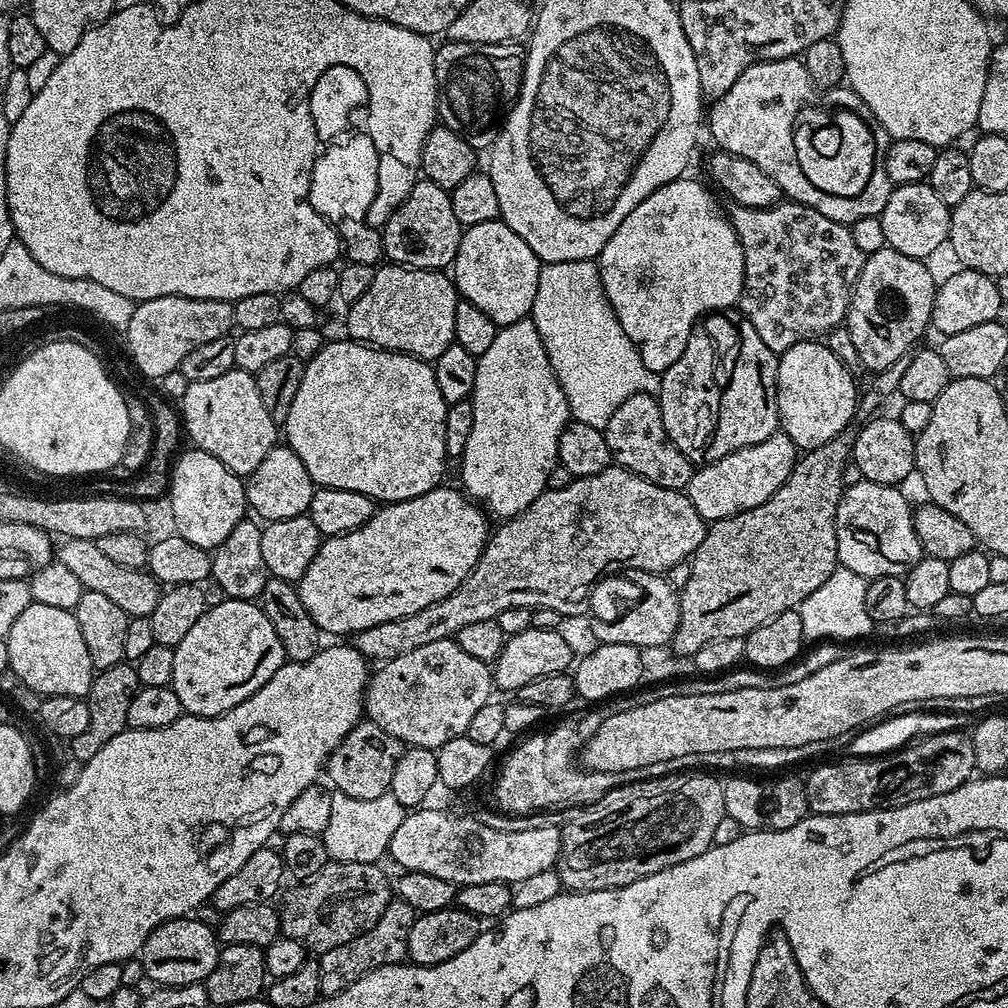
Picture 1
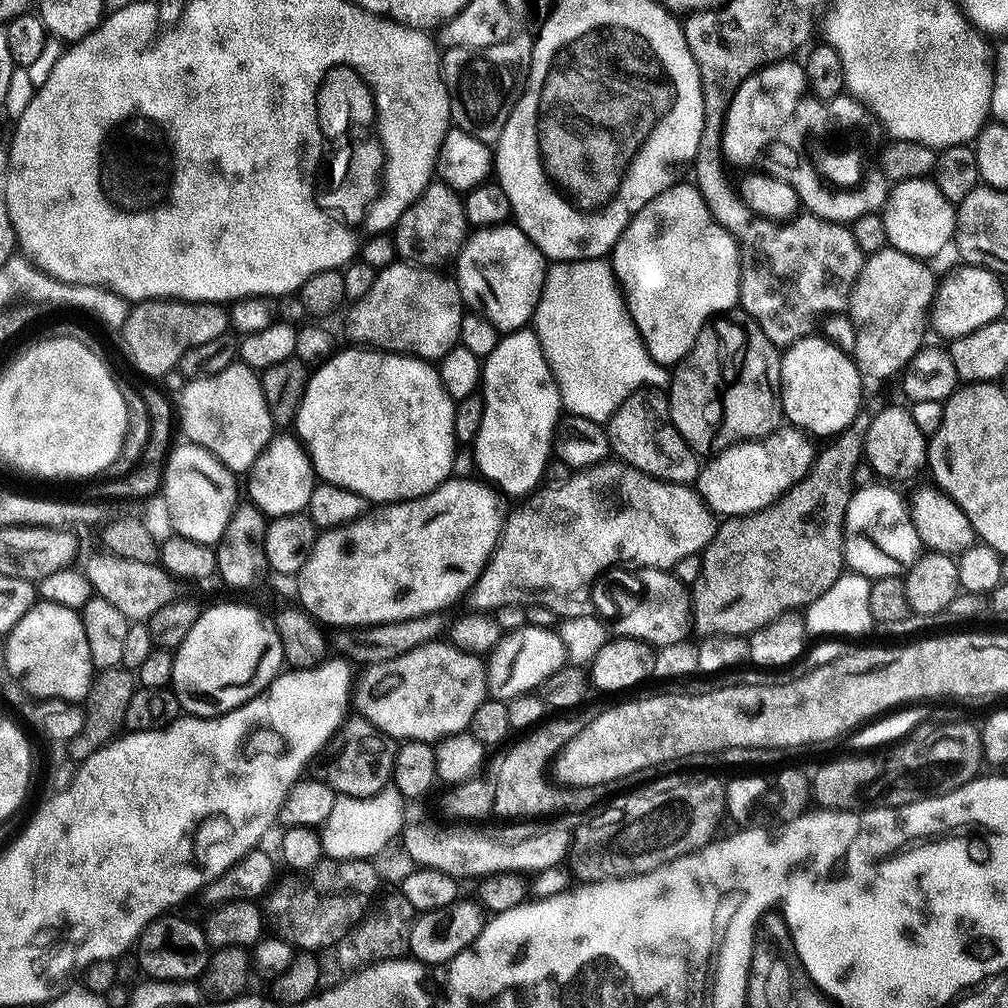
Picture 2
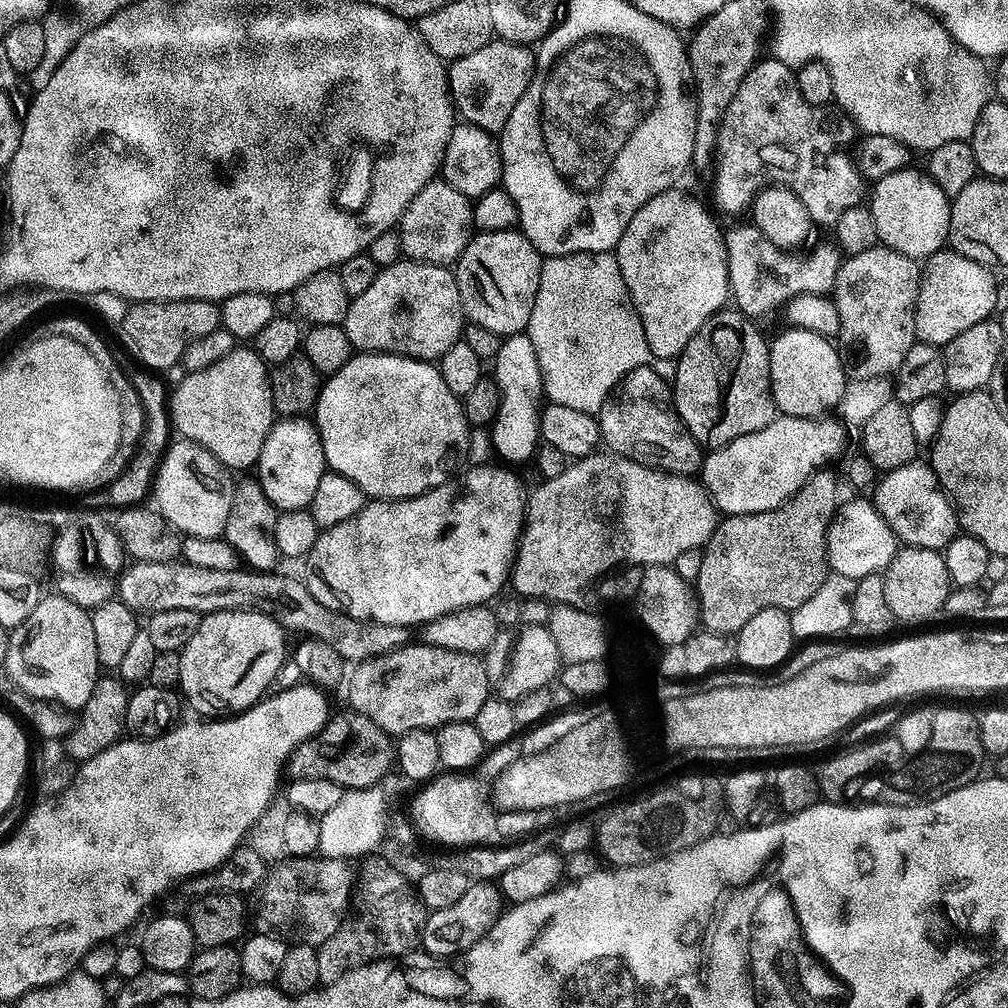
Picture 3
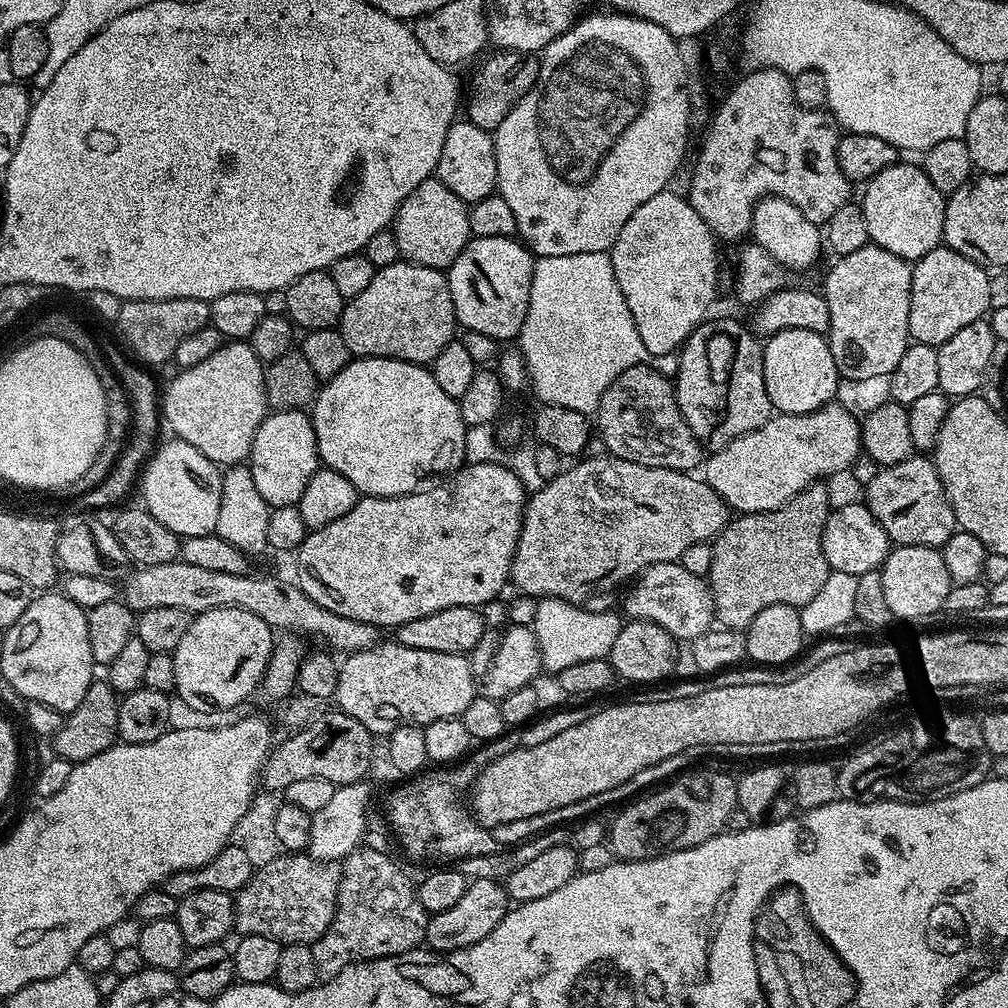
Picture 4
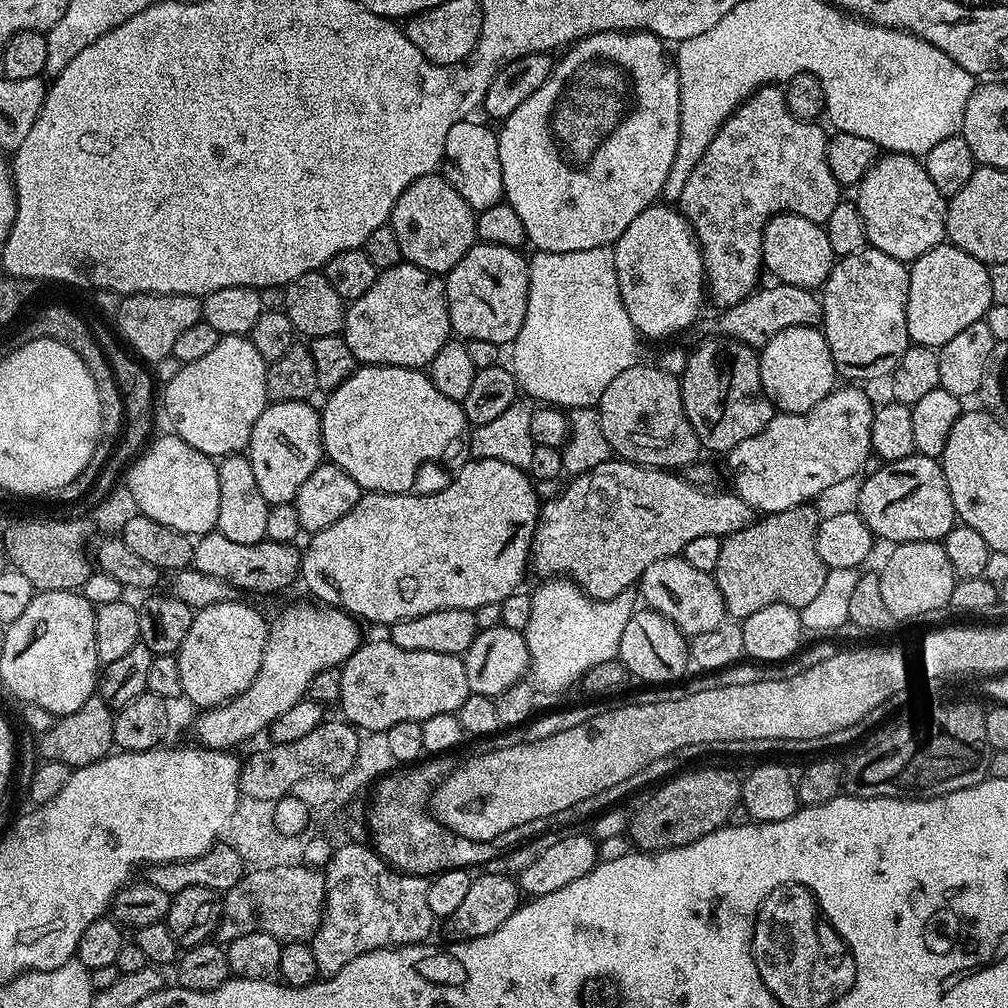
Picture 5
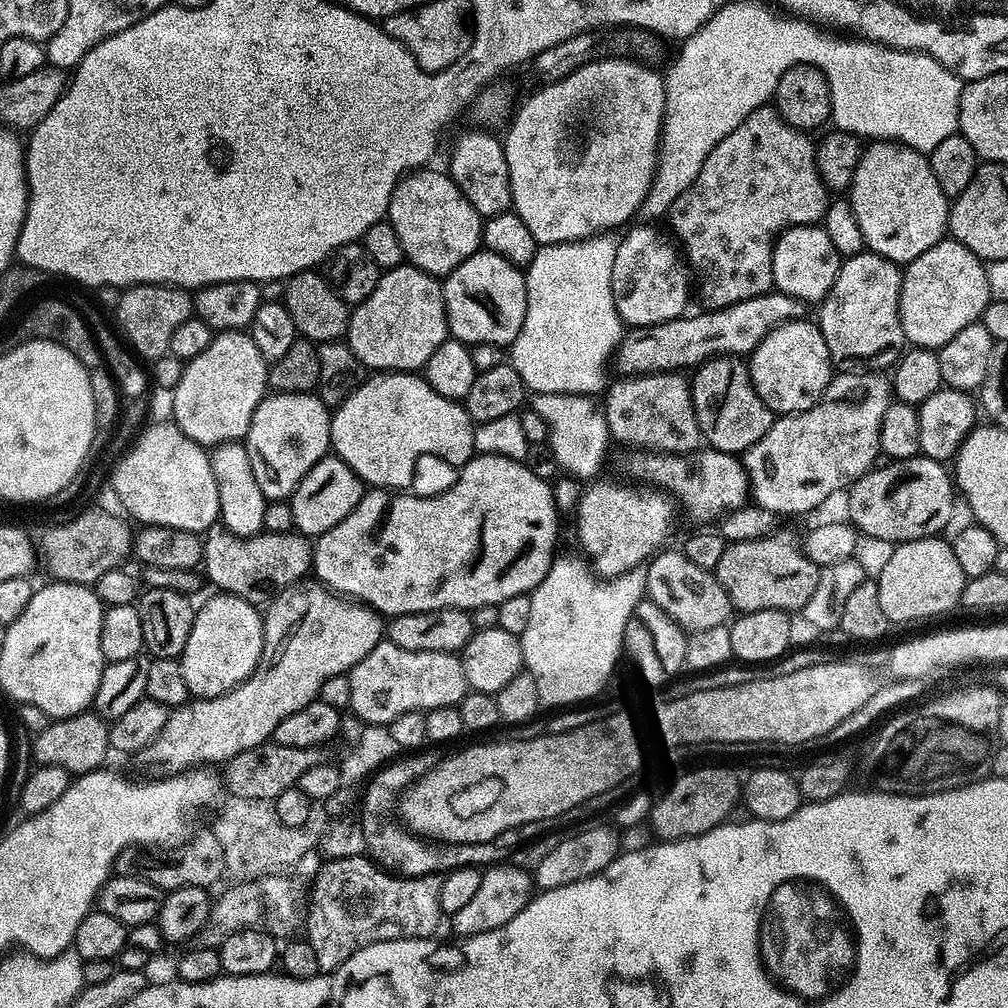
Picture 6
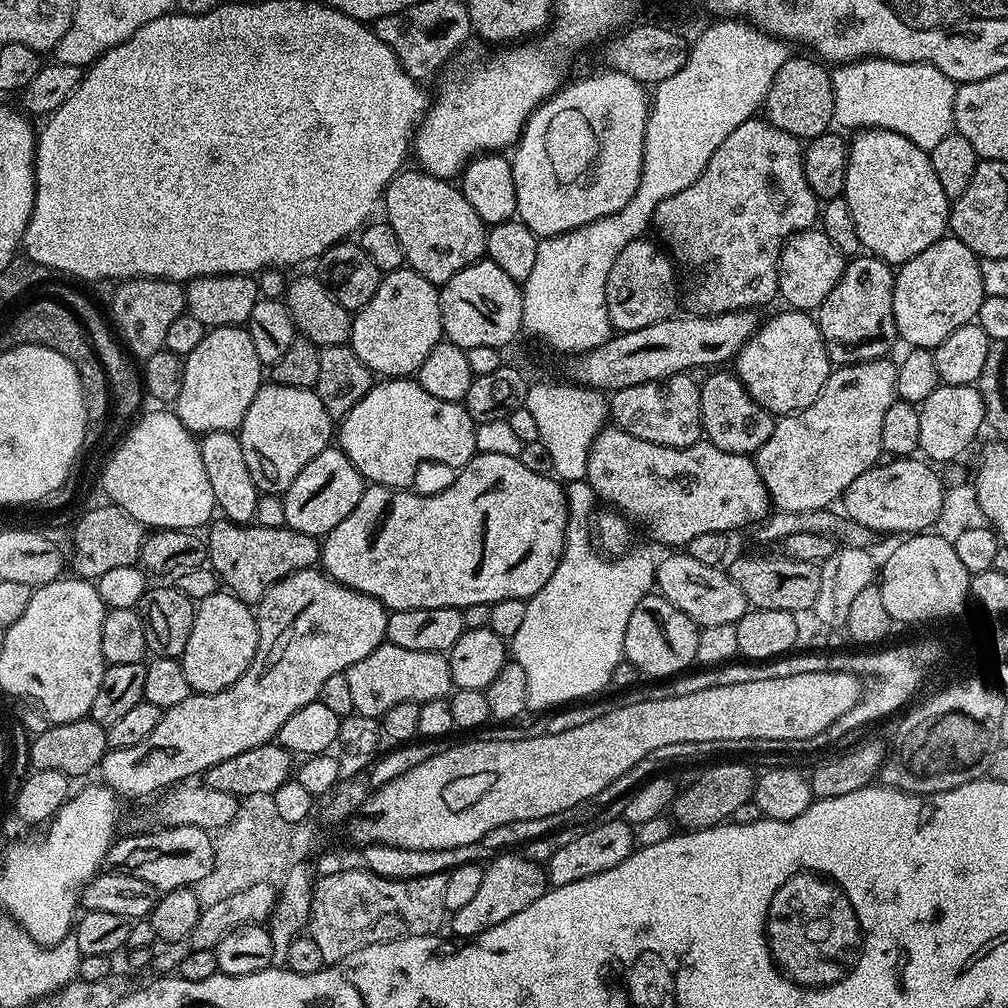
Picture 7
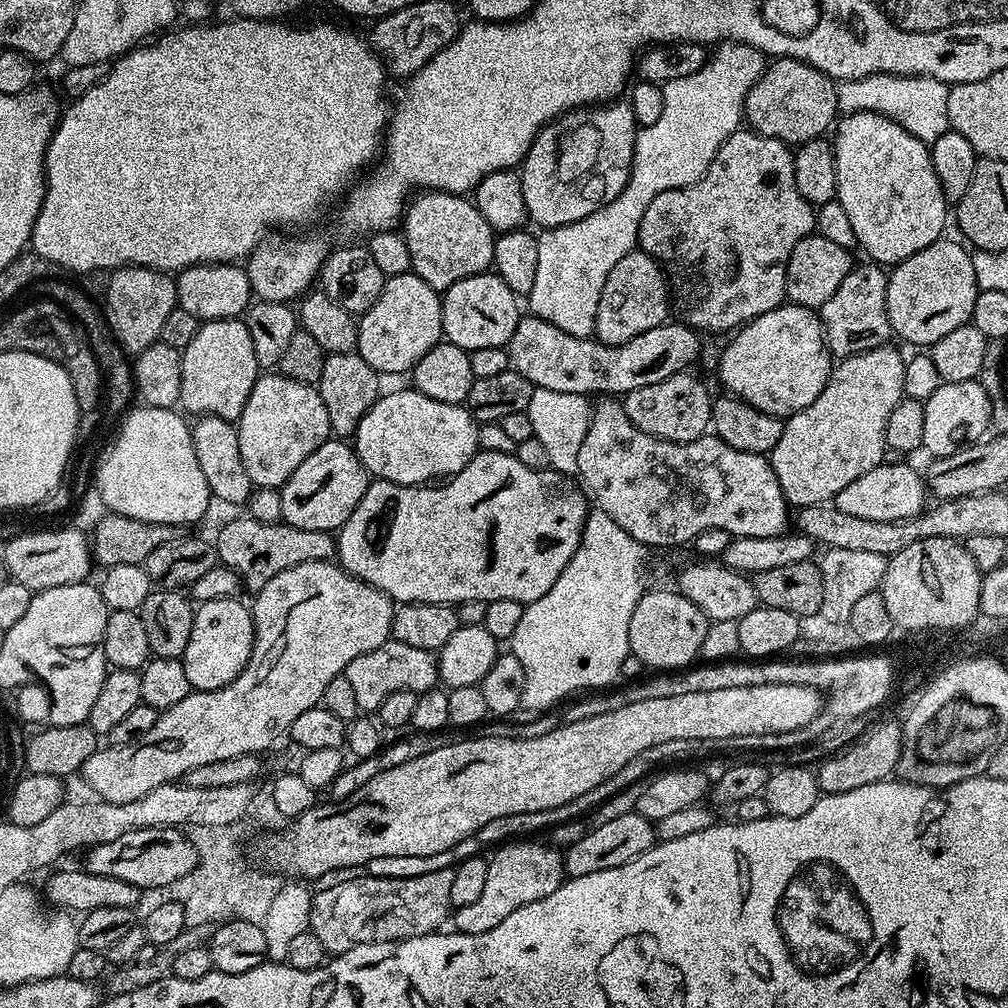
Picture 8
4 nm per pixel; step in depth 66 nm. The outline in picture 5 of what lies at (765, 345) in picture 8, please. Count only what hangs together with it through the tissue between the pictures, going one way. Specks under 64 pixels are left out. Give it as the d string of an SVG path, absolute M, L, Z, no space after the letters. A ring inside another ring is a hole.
M798 326L782 330L774 334L774 338L770 338L765 348L759 349L758 355L762 390L768 395L768 401L773 409L781 413L808 412L837 387L836 363L819 327Z

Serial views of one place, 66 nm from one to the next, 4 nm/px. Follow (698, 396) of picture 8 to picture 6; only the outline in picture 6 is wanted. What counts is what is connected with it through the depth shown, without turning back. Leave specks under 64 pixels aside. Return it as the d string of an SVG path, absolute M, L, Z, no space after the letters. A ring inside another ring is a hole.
M651 372L645 376L620 376L607 385L602 396L608 434L613 441L625 444L628 450L649 452L694 452L701 447L702 437L698 418L694 414L692 390L687 379L680 372Z

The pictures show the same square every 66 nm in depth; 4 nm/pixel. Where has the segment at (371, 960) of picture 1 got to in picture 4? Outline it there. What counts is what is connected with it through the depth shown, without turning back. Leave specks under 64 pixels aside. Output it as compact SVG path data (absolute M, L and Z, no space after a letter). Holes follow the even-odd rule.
M360 846L343 858L336 913L326 934L322 934L322 938L318 938L316 943L311 945L316 974L321 981L334 978L347 964L360 964L363 960L400 956L403 952L419 949L425 943L424 932L428 929L430 913L418 898L417 885L408 881L407 874L386 853L366 847Z

